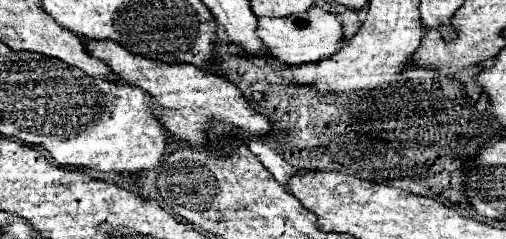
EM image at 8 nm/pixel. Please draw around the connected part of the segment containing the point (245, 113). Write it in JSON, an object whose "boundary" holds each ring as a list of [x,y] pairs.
{"boundary":[[[82,39],[88,53],[96,59],[100,59],[102,63],[106,63],[114,75],[118,75],[124,83],[132,83],[136,87],[140,87],[142,91],[146,91],[154,101],[152,101],[152,113],[160,119],[160,123],[164,123],[164,127],[192,143],[192,145],[204,145],[206,143],[206,129],[212,127],[214,119],[236,125],[244,131],[252,131],[256,135],[268,135],[268,119],[264,115],[258,115],[256,111],[250,109],[250,105],[244,101],[244,97],[240,95],[238,87],[232,85],[228,79],[198,69],[190,63],[160,63],[160,61],[152,61],[140,55],[134,55],[130,51],[126,51],[124,47],[120,47],[116,41],[96,41],[96,39]]]}

